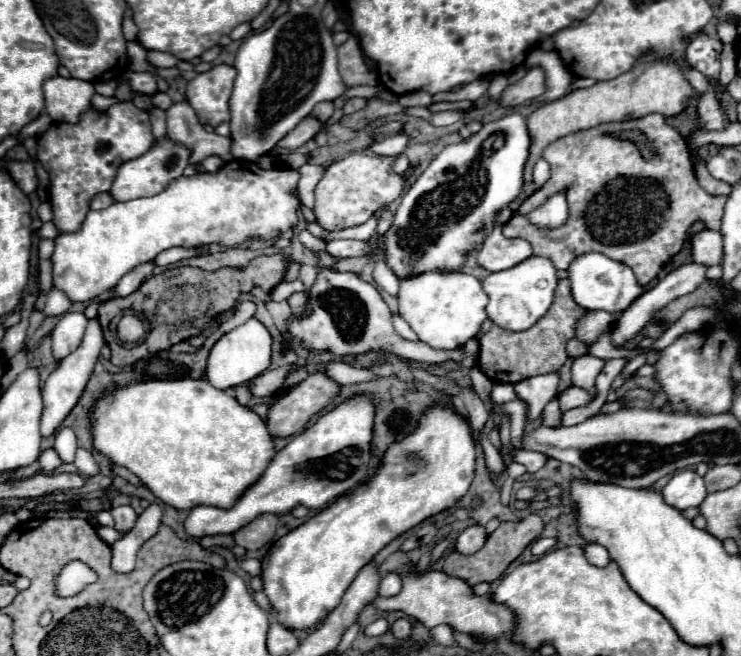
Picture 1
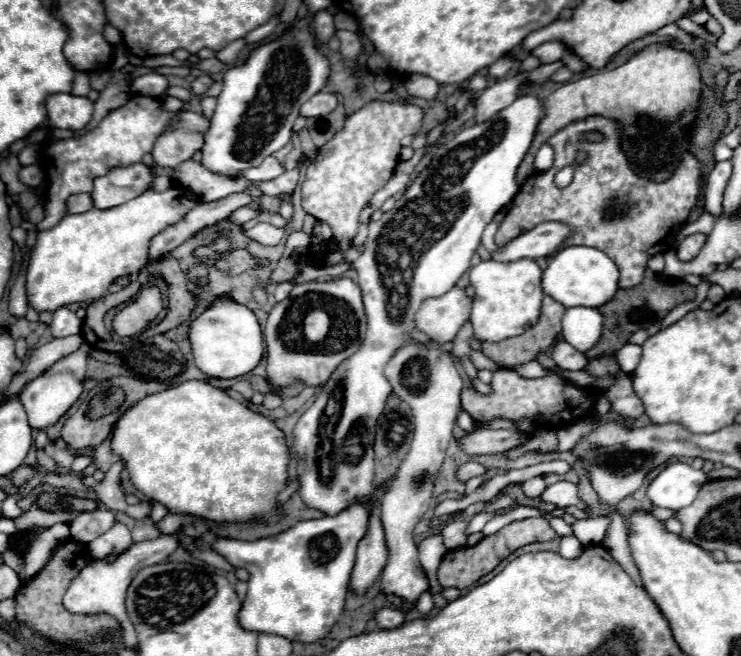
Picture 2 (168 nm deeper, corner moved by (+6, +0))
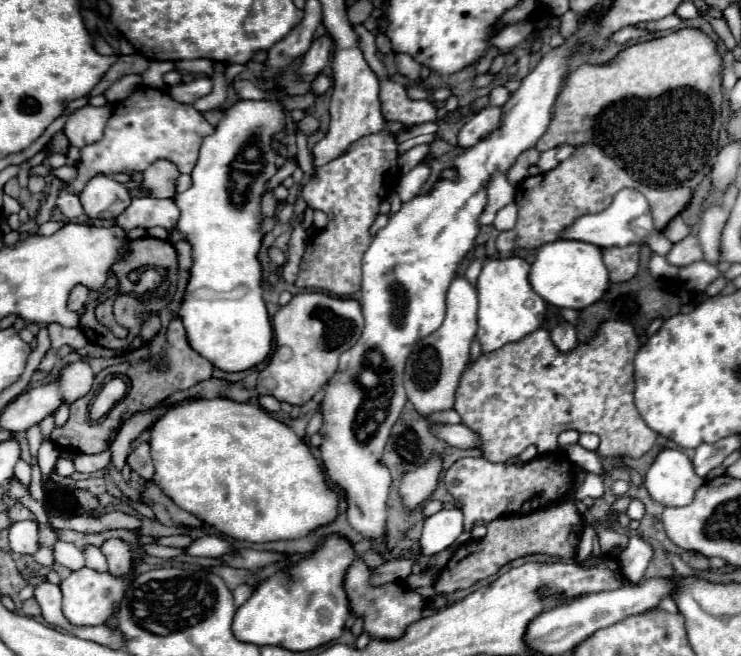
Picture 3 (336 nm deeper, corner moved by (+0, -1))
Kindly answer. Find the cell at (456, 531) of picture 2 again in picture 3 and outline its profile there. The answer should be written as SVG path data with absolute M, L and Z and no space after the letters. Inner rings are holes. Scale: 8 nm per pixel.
M562 450L542 454L522 466L490 464L486 458L460 458L446 470L444 484L448 486L448 492L460 502L460 508L464 512L466 530L458 538L458 544L462 544L472 538L472 530L478 518L488 518L490 522L500 516L500 504L504 504L504 514L510 516L528 514L562 500L572 486L572 462Z

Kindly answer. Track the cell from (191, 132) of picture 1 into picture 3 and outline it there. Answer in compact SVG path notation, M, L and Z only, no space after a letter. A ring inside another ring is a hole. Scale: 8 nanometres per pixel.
M160 158L144 172L142 188L158 198L174 198L178 176L180 176L178 166L170 160Z

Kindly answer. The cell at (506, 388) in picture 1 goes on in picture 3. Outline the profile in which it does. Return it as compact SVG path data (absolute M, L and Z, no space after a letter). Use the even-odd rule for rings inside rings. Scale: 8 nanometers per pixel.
M484 248L474 250L474 258L482 262L478 276L478 332L476 338L482 346L482 354L490 354L508 342L516 342L526 334L538 330L544 322L546 302L532 290L528 274L530 264L524 258L488 258Z

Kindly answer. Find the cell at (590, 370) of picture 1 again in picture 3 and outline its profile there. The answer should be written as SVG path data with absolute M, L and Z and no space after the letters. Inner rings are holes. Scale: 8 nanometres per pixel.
M560 322L556 328L552 328L552 330L550 330L550 336L552 336L554 346L556 346L560 352L564 352L564 354L572 352L572 350L578 346L576 328L574 328L572 324L568 324L568 322Z

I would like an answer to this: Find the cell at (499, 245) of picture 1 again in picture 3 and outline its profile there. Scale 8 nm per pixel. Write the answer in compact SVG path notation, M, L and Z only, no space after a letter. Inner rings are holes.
M634 188L620 190L606 210L602 210L598 214L584 214L578 220L574 220L570 226L564 228L560 238L562 240L590 242L590 244L600 246L600 248L628 246L628 244L634 244L634 242L642 242L642 244L650 246L654 254L660 254L660 256L666 256L672 250L672 242L664 234L654 230L654 222L652 222L652 214L650 214L646 198Z

